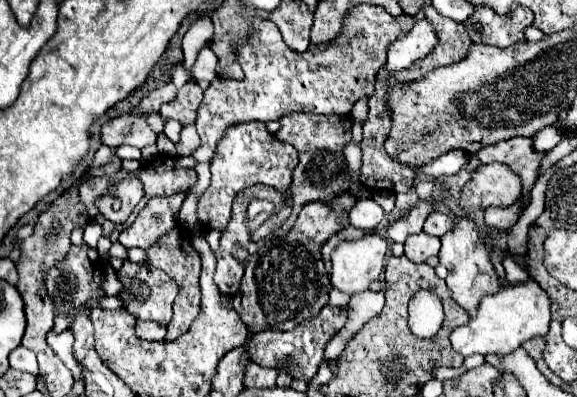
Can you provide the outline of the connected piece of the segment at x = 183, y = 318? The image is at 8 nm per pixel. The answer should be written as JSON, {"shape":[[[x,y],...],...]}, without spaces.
{"shape":[[[182,226],[180,228],[174,228],[172,232],[164,234],[152,248],[146,250],[146,262],[164,270],[180,288],[180,294],[176,296],[174,300],[174,316],[170,320],[170,324],[166,326],[166,340],[172,342],[176,340],[178,336],[182,336],[192,320],[198,316],[200,312],[200,270],[202,270],[202,262],[200,262],[200,254],[192,248],[192,242],[190,242],[190,236],[186,232],[182,232]]]}

